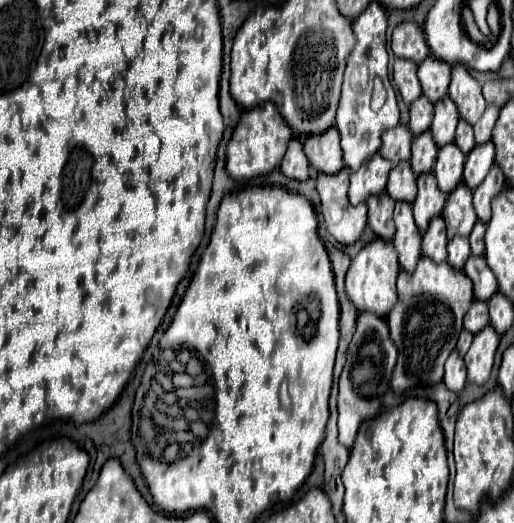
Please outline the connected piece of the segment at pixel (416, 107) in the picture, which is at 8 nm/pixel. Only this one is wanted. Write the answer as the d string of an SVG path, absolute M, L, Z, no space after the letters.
M419 97L417 101L411 103L411 119L409 119L409 129L411 133L417 137L421 133L425 133L431 127L433 121L433 105L431 101L427 101L427 97Z

